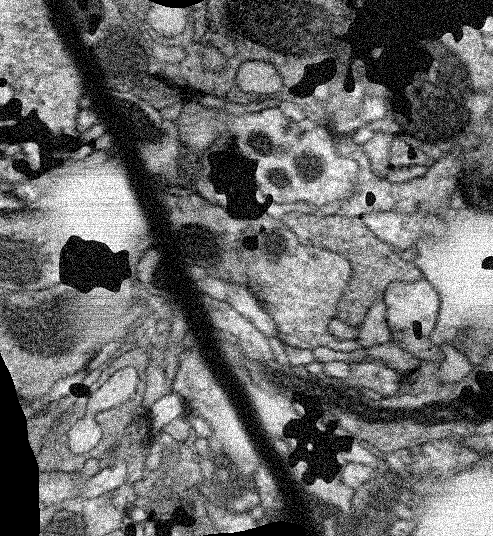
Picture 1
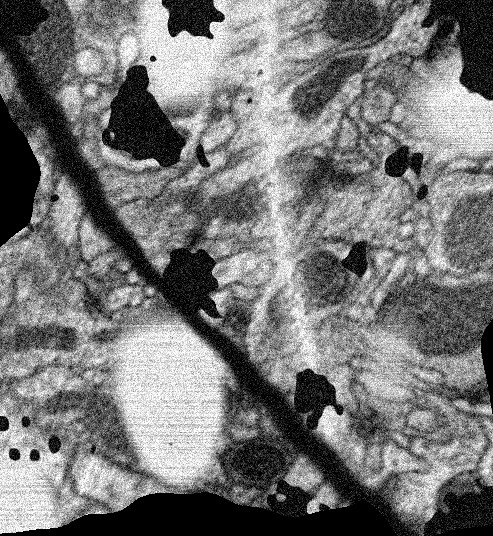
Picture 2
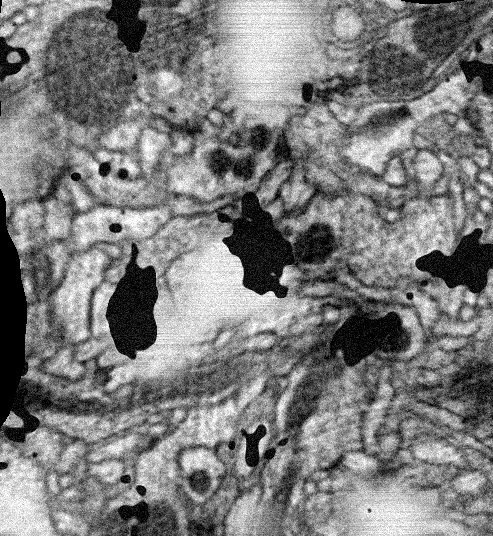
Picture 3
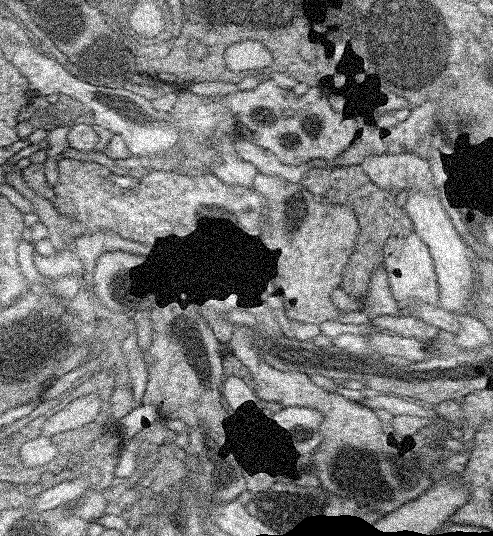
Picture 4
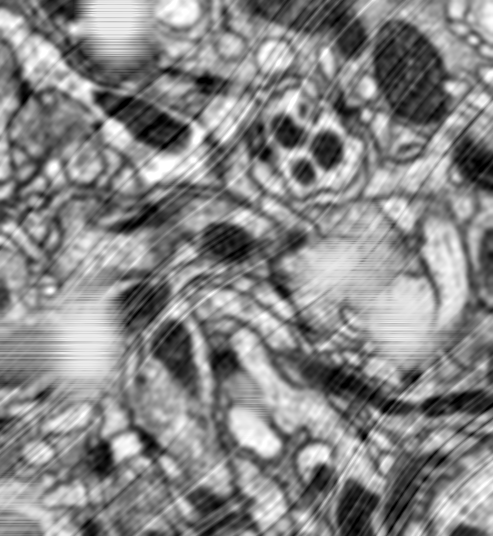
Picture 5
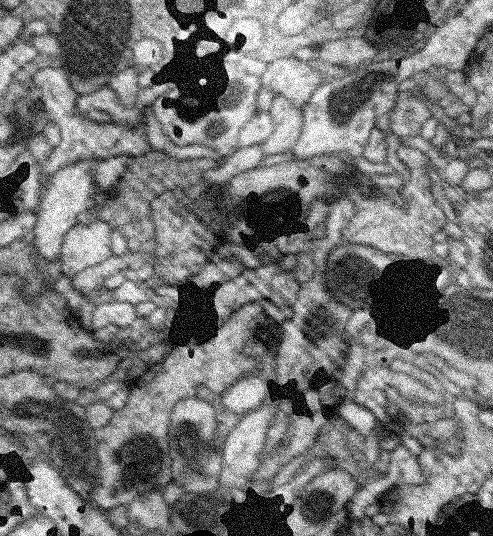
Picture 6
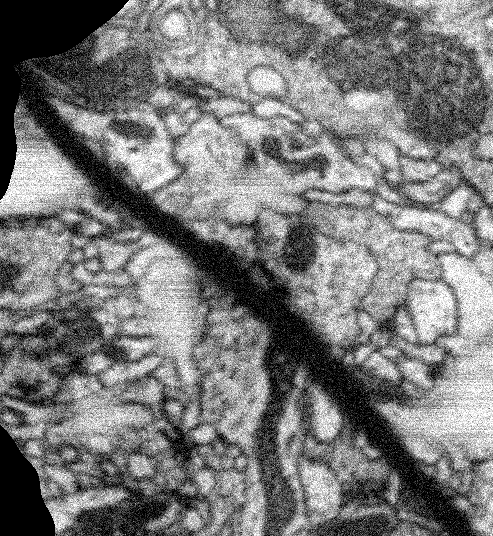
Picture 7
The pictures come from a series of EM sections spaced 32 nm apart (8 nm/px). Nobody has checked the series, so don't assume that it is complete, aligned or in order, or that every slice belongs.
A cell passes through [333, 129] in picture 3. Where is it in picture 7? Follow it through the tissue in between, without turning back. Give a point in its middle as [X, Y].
[215, 160]

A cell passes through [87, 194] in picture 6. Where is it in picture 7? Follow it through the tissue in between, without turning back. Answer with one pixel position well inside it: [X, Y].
[478, 304]

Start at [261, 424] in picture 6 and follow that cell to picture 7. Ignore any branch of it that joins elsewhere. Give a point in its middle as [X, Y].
[324, 498]

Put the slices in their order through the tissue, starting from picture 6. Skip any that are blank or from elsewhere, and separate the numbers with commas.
6, 2, 5, 1, 4, 3, 7

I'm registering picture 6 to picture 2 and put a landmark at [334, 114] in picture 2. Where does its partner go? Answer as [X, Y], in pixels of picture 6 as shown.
[364, 122]

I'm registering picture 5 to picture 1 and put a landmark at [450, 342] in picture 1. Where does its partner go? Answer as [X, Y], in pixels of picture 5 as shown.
[443, 348]

